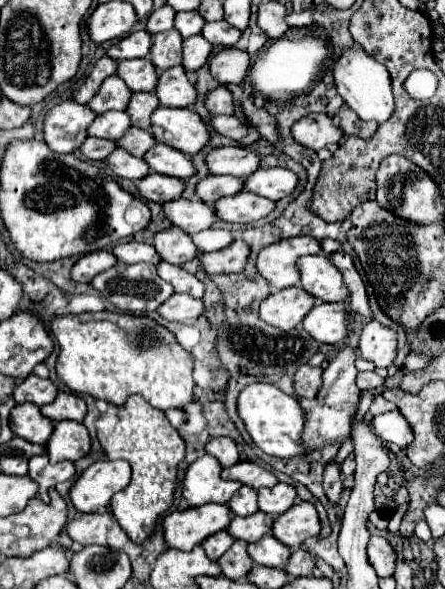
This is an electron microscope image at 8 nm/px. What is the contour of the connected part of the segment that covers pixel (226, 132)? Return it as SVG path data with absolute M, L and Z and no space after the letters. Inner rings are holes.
M214 115L212 119L210 119L210 123L212 123L212 127L220 133L220 135L224 135L224 137L230 137L230 139L234 139L234 141L240 141L244 135L246 135L246 125L238 119L238 117L234 117L234 115Z

